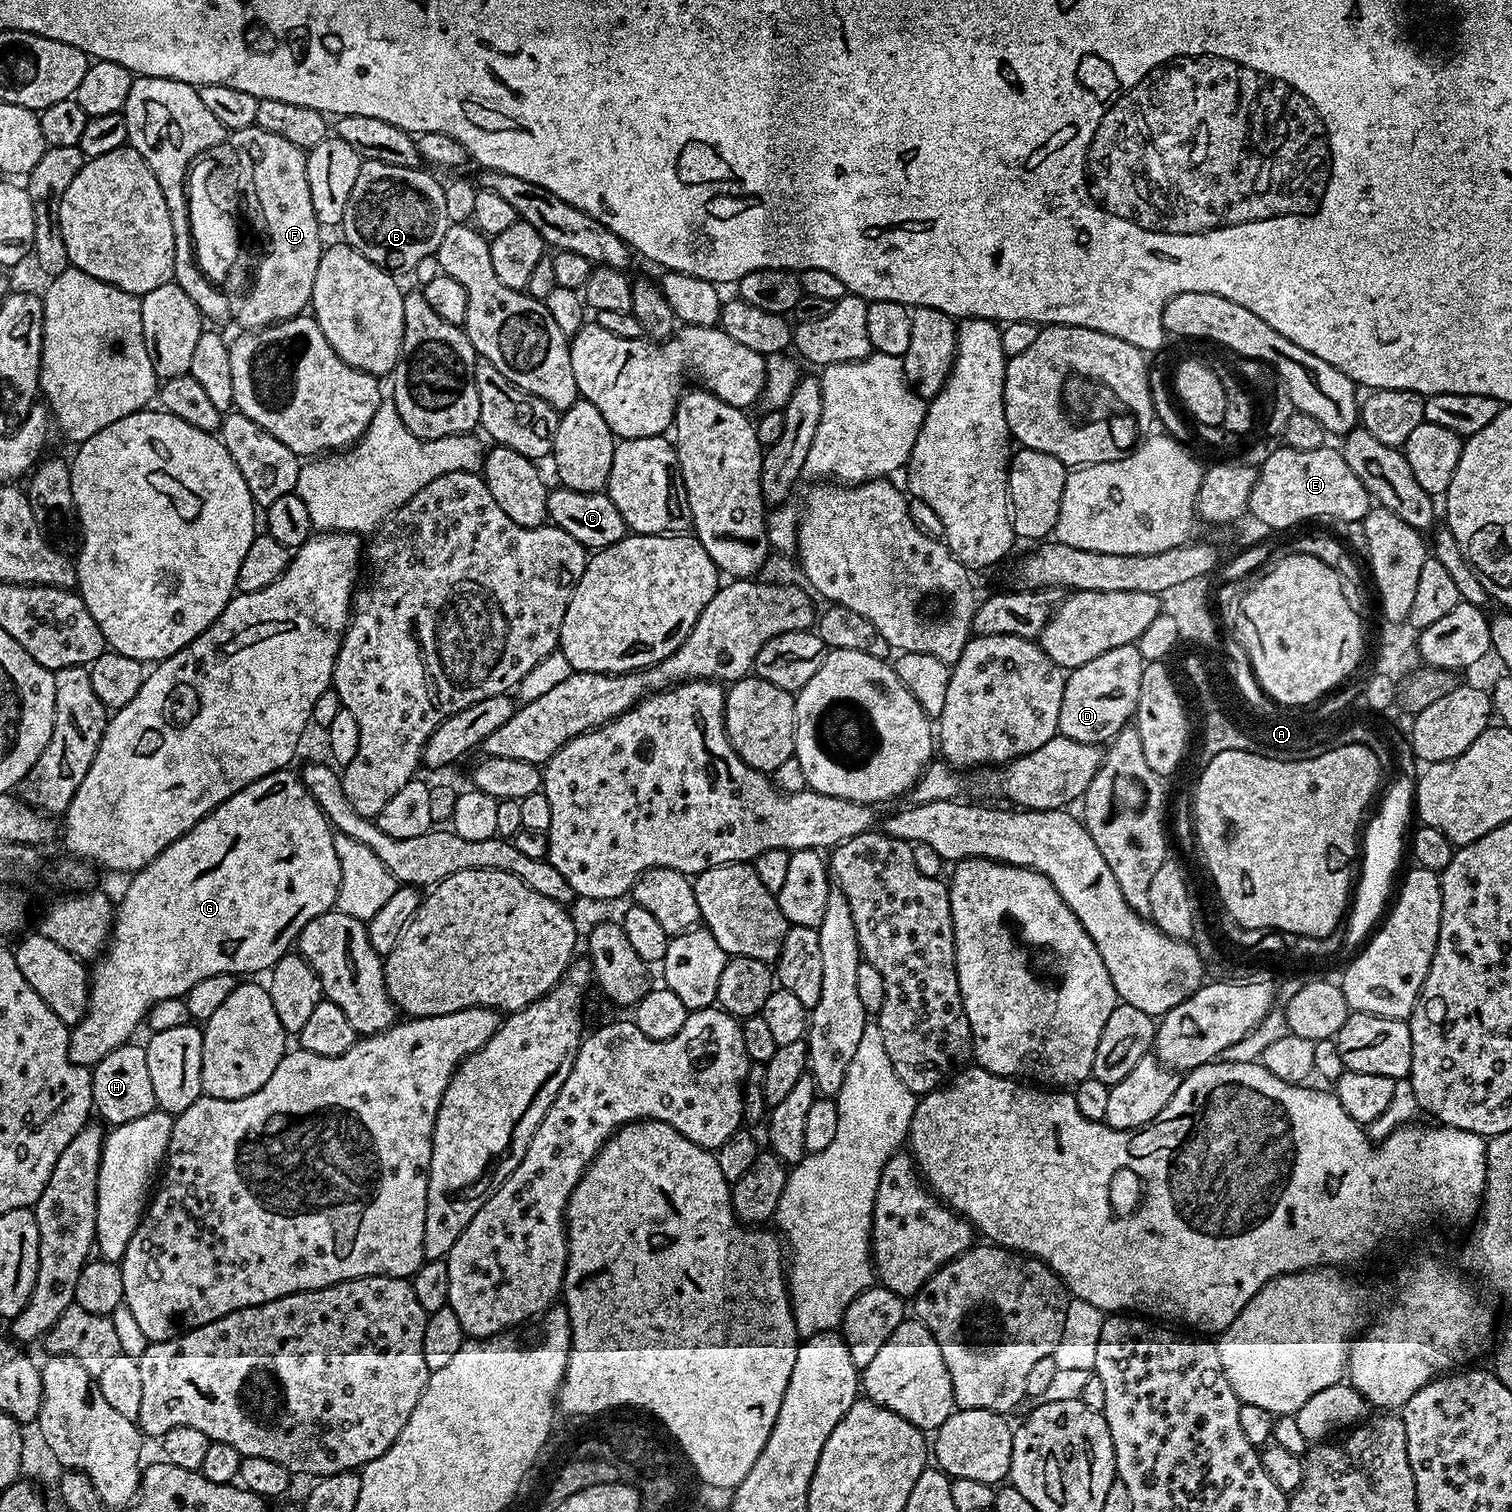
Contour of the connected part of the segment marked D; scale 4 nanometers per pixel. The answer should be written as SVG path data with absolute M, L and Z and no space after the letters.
M1127 644L1114 646L1114 650L1106 650L1106 654L1098 654L1098 658L1090 658L1090 662L1082 662L1082 666L1071 669L1067 673L1062 690L1062 710L1058 714L1059 735L1074 738L1074 742L1104 746L1123 728L1129 727L1130 721L1136 715L1138 690L1142 687L1142 670L1145 663L1135 644Z

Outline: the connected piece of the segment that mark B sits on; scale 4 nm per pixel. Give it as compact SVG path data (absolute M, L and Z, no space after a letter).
M366 160L358 170L342 231L343 239L358 254L393 274L411 273L421 259L436 255L438 246L450 227L446 214L445 185L439 184L431 171L423 167L390 166L390 162Z

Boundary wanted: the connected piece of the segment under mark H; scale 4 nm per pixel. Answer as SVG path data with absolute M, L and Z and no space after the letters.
M129 1042L118 1046L110 1050L106 1058L91 1065L92 1106L95 1115L100 1115L99 1119L105 1125L134 1122L134 1118L143 1118L145 1114L157 1111L154 1086L150 1083L150 1069L146 1067L146 1047L143 1043L136 1043Z

